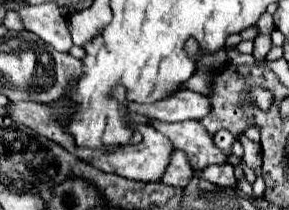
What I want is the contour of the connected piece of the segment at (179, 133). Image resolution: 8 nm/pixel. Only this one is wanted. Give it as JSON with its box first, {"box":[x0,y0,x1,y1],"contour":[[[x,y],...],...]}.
{"box":[151,120,227,176],"contour":[[[153,120],[151,126],[163,132],[163,136],[167,136],[171,144],[175,144],[175,150],[185,152],[187,162],[191,164],[197,176],[209,164],[227,162],[227,154],[213,144],[211,134],[207,134],[207,130],[197,120],[187,120],[187,122],[155,122]]]}

